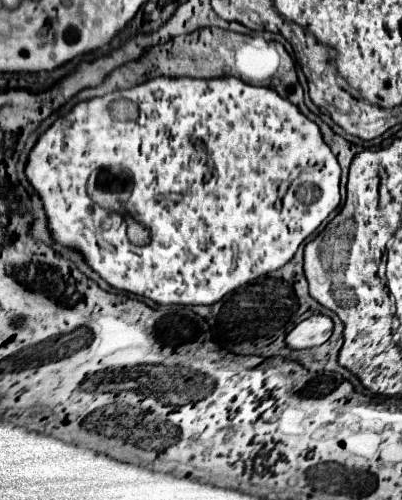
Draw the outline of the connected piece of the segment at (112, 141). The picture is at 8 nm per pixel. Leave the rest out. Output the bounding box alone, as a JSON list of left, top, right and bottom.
[25,75,341,305]

